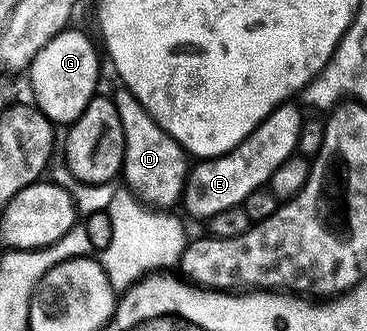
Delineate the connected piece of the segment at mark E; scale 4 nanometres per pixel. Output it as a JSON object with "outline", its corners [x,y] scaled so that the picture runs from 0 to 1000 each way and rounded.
{"outline":[[[787,302],[757,326],[747,326],[747,338],[736,338],[736,350],[725,350],[725,363],[703,372],[646,441],[627,447],[627,459],[616,459],[591,477],[561,477],[537,486],[515,511],[512,541],[501,559],[496,625],[501,622],[504,640],[518,656],[569,665],[589,644],[605,640],[608,631],[627,631],[640,622],[662,625],[670,592],[681,592],[681,580],[692,580],[708,562],[725,562],[738,553],[747,520],[757,511],[757,495],[768,495],[768,483],[779,483],[807,465],[812,399],[823,399],[823,375],[834,344],[815,317],[807,323],[801,311],[804,305]]]}

